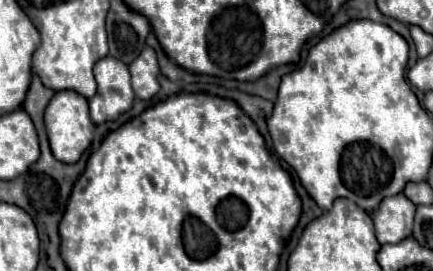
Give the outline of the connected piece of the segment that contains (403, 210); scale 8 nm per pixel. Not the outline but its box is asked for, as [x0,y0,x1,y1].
[373,193,415,245]

